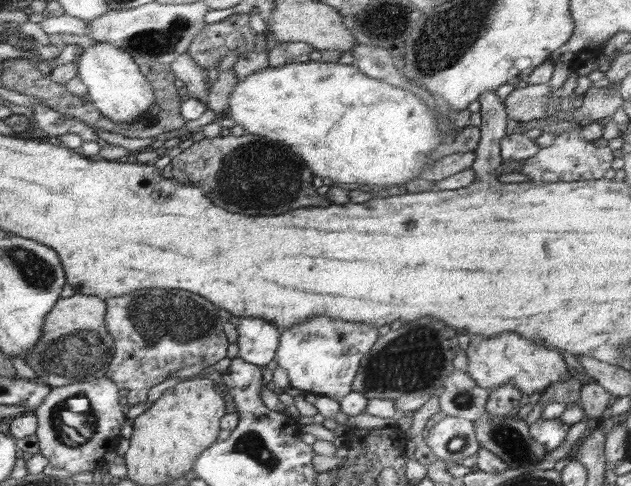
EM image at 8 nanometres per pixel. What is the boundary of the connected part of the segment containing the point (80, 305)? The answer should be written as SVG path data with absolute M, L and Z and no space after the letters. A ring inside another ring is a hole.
M75 294L61 297L44 320L44 333L36 347L26 354L26 363L38 375L38 379L51 387L62 387L76 382L89 382L106 375L108 364L115 353L115 339L106 325L107 302L92 295Z

